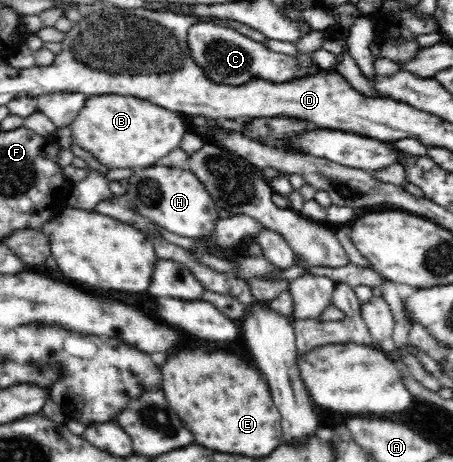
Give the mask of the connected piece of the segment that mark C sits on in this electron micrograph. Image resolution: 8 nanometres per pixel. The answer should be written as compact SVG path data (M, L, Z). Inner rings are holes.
M198 20L193 27L189 28L187 34L192 58L205 69L205 75L215 83L240 85L254 78L284 83L321 71L317 65L313 70L300 68L297 56L273 52L267 49L265 44L255 42L235 29L217 26L204 20Z

